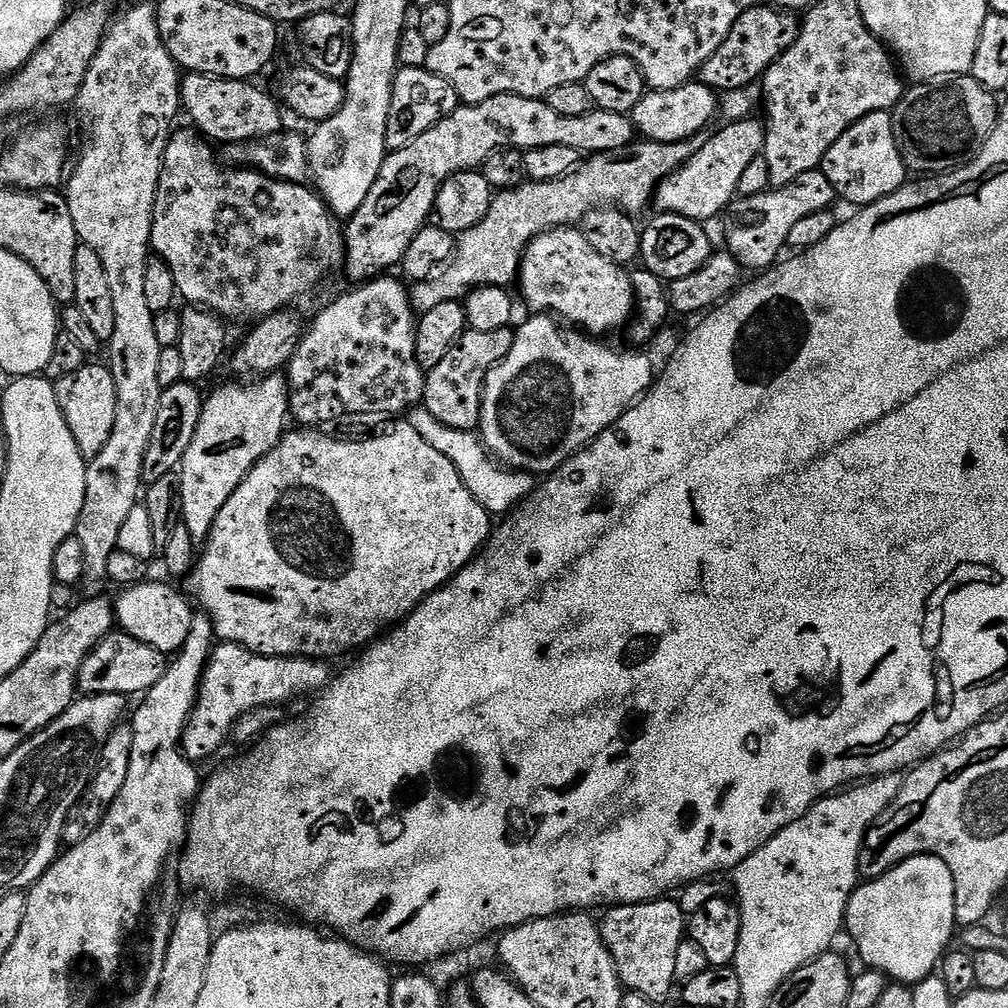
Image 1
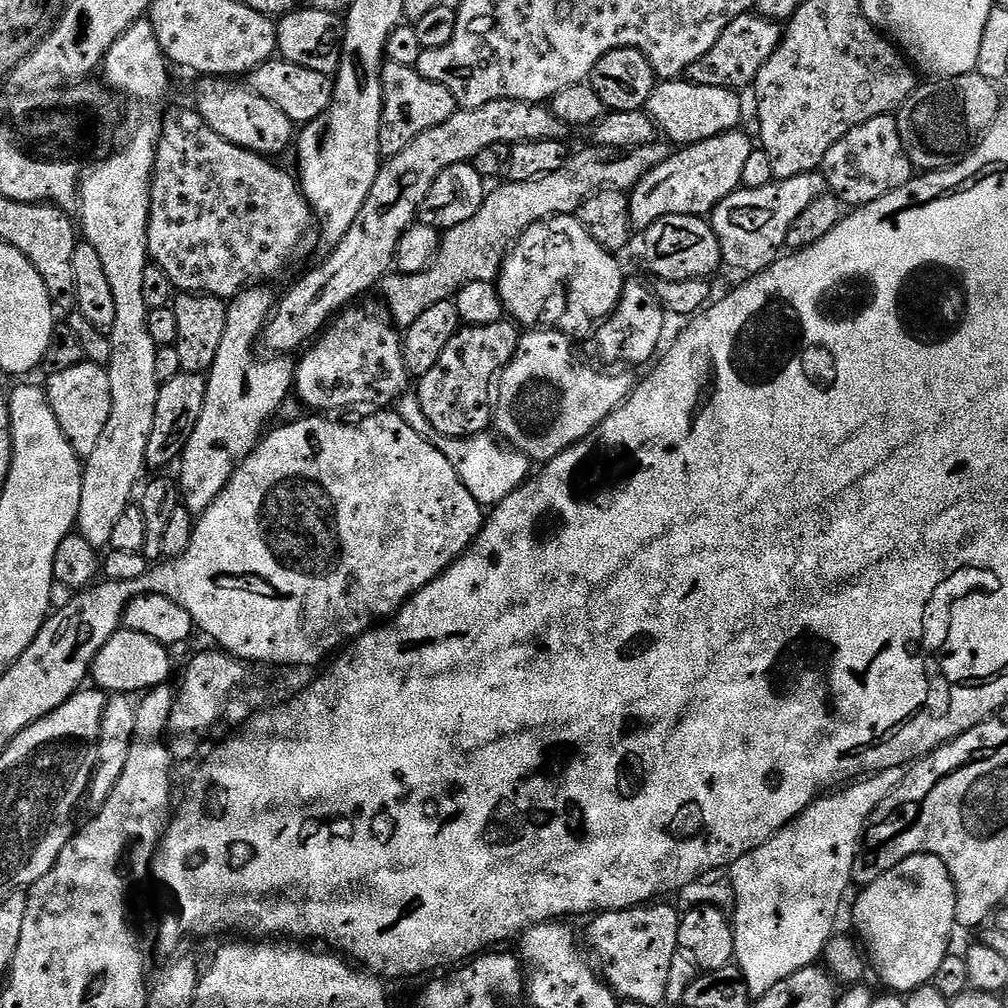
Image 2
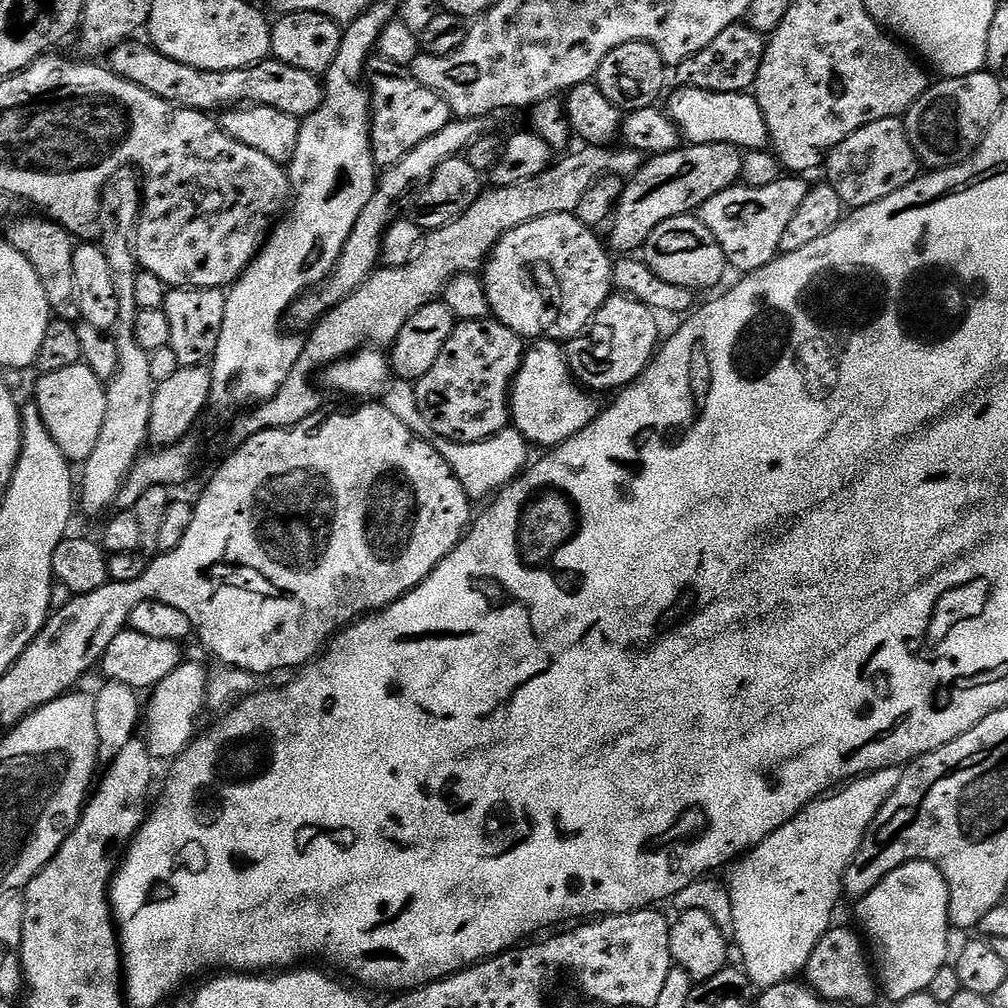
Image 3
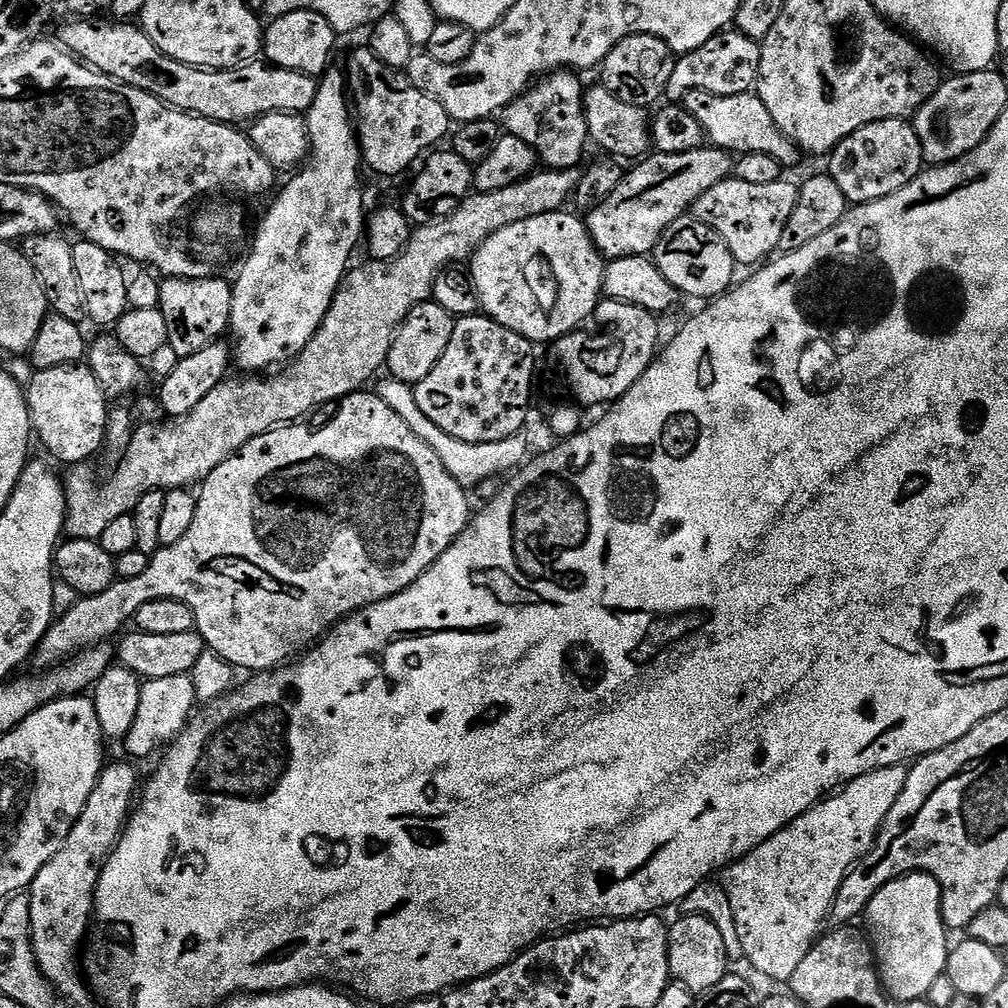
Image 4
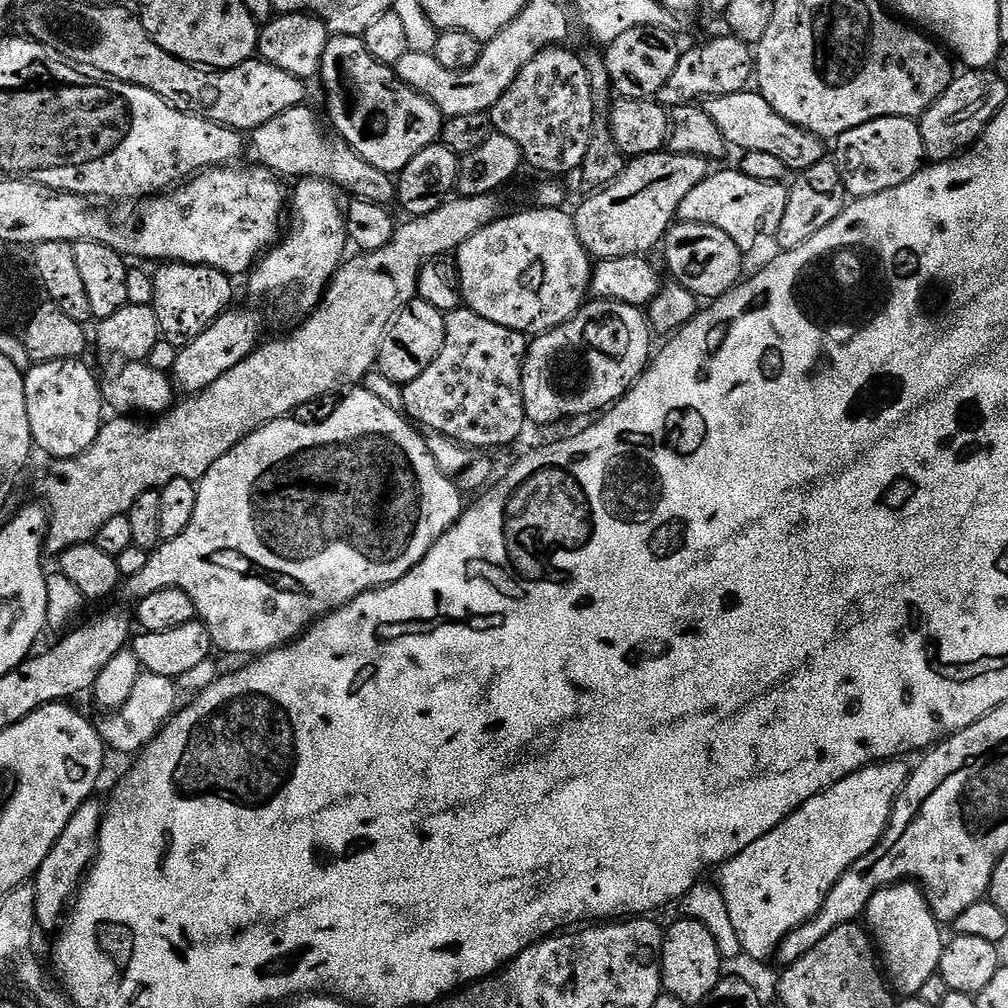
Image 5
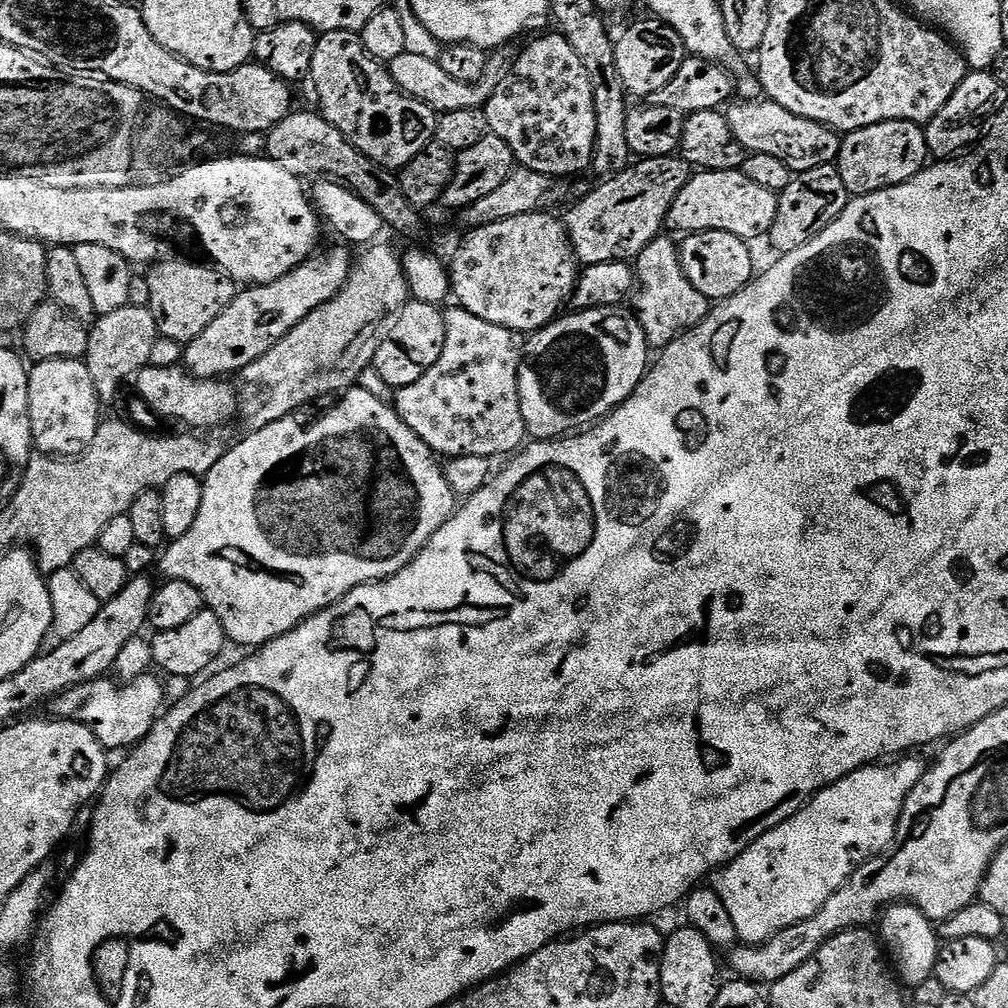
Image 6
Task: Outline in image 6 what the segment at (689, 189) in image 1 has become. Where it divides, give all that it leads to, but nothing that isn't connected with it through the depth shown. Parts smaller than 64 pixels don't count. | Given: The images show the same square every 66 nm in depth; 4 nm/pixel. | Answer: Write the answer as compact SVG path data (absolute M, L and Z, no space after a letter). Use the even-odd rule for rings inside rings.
M673 154L637 159L625 172L600 182L562 220L577 261L587 266L611 260L628 262L639 256L649 242L661 235L660 227L665 227L670 206L689 175L690 165Z

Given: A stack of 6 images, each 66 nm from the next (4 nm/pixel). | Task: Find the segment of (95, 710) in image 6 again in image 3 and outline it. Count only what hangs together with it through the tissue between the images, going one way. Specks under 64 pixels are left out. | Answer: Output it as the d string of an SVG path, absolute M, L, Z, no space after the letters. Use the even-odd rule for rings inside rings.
M182 662L162 682L151 689L152 701L146 704L146 747L157 761L168 760L180 755L197 735L196 719L204 712L209 673L204 673L203 663Z

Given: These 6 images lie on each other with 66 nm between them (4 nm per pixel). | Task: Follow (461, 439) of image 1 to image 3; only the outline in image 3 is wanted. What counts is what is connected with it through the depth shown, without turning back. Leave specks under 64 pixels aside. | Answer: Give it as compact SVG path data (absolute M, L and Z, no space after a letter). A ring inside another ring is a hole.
M393 379L388 389L384 391L382 403L386 410L390 410L390 414L394 414L394 418L398 418L398 422L402 422L402 426L409 428L418 438L432 443L434 450L438 450L438 454L442 454L442 458L450 466L454 478L458 478L468 499L473 502L484 499L487 501L489 498L495 497L497 492L512 483L525 468L529 467L529 442L514 426L505 428L497 436L491 436L482 442L473 444L459 444L453 440L436 436L434 430L430 430L426 418L422 418L422 410L418 410L416 385L413 381Z

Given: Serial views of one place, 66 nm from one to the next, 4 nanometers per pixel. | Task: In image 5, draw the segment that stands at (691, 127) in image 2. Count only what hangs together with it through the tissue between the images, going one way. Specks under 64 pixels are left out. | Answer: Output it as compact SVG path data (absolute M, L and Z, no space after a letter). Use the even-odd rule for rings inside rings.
M745 90L738 94L713 96L707 101L706 110L710 118L714 118L714 126L722 130L722 138L733 149L740 148L741 153L762 150L766 154L774 154L774 158L786 162L789 173L799 174L825 159L825 141L821 137L810 134L777 114L770 102L756 90Z

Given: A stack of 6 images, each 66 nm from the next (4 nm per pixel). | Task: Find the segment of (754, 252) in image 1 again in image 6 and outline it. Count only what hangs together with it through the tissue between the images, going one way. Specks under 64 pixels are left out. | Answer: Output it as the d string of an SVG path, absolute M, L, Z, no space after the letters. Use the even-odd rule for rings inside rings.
M700 170L689 175L686 186L682 186L678 198L674 198L666 224L679 234L722 230L726 234L755 242L759 236L767 237L774 226L779 201L777 193L766 190L766 186L758 186L758 182L750 182L743 170Z

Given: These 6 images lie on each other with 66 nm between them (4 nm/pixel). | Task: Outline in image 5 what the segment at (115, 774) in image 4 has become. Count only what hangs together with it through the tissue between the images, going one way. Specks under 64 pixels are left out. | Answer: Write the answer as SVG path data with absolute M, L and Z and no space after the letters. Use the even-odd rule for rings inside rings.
M90 798L76 811L74 818L66 822L66 830L62 830L58 842L52 847L50 854L46 854L46 862L42 862L42 866L37 870L34 877L36 923L43 931L45 928L46 931L55 933L61 927L70 905L75 901L76 893L79 892L88 869L96 858L101 819L102 804L99 804L96 798Z

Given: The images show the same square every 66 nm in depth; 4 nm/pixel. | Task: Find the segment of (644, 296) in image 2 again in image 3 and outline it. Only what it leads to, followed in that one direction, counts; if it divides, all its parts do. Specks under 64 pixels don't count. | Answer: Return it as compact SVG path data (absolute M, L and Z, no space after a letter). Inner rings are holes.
M623 294L609 296L592 319L590 331L567 341L566 355L573 377L593 393L608 392L611 388L616 388L615 390L627 388L644 373L644 369L658 351L661 336L660 324L656 320L659 320L657 313L631 296Z

